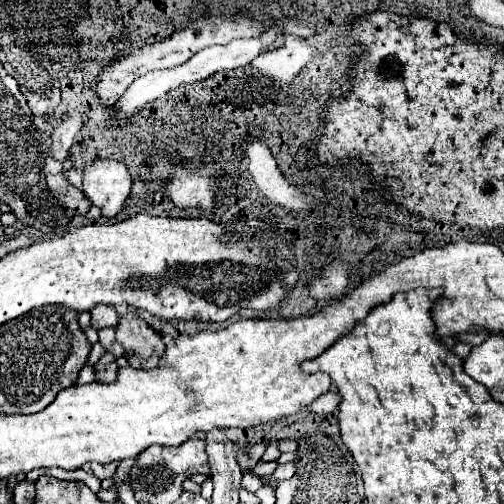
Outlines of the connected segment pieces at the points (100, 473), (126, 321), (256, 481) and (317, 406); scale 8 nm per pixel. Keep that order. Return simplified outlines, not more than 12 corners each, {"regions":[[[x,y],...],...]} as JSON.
{"regions":[[[87,463],[83,469],[97,479],[109,479],[119,463]],[[131,311],[117,341],[129,365],[159,365],[163,339]],[[245,469],[241,485],[249,491],[257,491],[267,481],[265,475]],[[325,393],[309,405],[315,413],[337,409],[337,393]]]}

